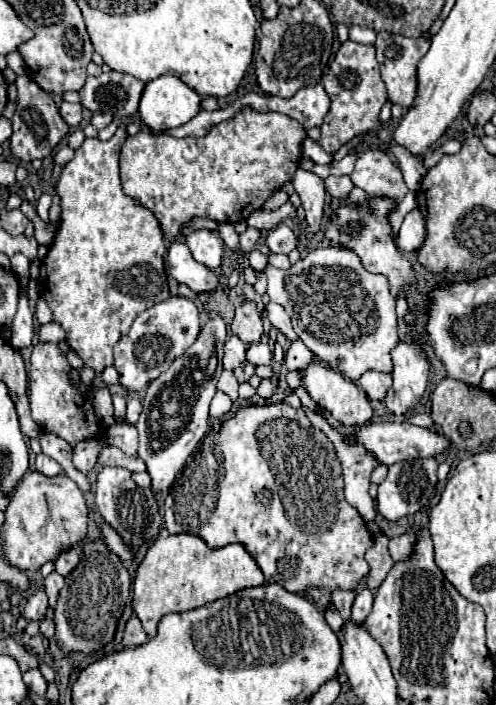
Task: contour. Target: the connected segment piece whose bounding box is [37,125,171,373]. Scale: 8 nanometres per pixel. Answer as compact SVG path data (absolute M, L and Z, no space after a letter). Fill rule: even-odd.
M119 125L119 129L109 141L85 139L83 145L75 151L73 161L63 167L57 183L57 195L61 197L61 225L57 229L55 241L49 247L47 257L41 261L41 273L37 281L39 295L51 307L53 319L63 325L69 347L95 373L101 373L105 367L113 365L113 347L131 329L135 317L141 311L171 297L163 261L165 243L159 223L151 211L143 209L139 203L135 203L121 191L119 151L125 139L125 125Z

